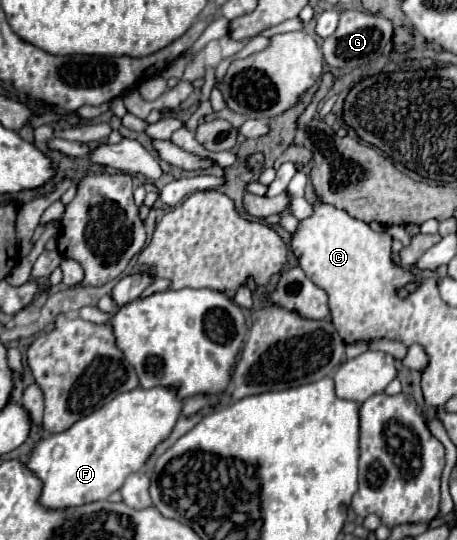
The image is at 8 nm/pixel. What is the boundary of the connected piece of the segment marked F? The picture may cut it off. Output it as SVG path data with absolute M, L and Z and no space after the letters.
M134 388L80 418L72 428L40 440L28 458L28 468L44 482L42 506L68 508L106 500L124 484L128 474L146 464L154 448L170 436L180 414L182 398L174 388Z

